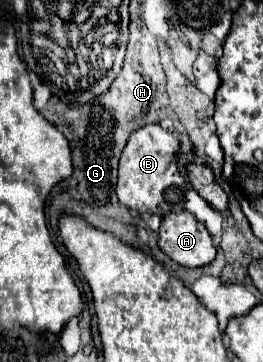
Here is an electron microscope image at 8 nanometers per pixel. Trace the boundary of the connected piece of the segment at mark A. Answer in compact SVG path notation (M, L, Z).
M187 210L169 212L159 230L159 248L177 264L185 268L199 268L209 264L217 250L207 228Z

